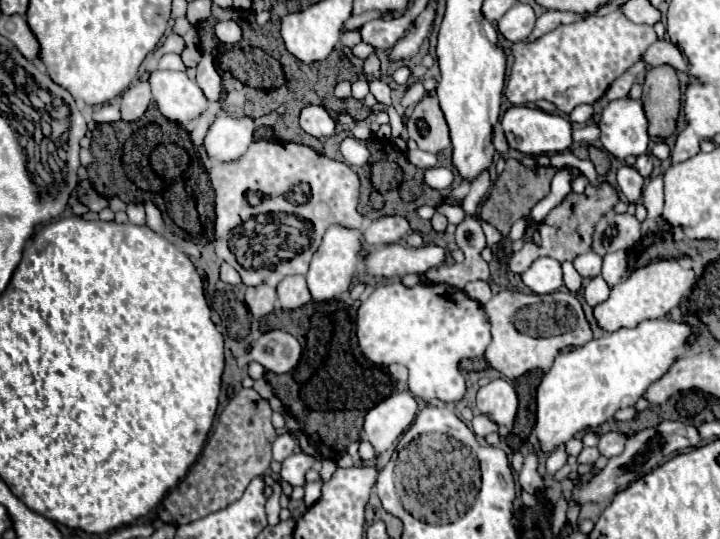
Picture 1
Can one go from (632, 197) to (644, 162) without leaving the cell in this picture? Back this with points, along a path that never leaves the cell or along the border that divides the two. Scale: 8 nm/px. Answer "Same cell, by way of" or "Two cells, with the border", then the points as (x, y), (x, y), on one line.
Two cells, with the border (634, 166), (640, 172), (640, 175), (642, 175), (642, 177), (645, 177), (646, 181)

